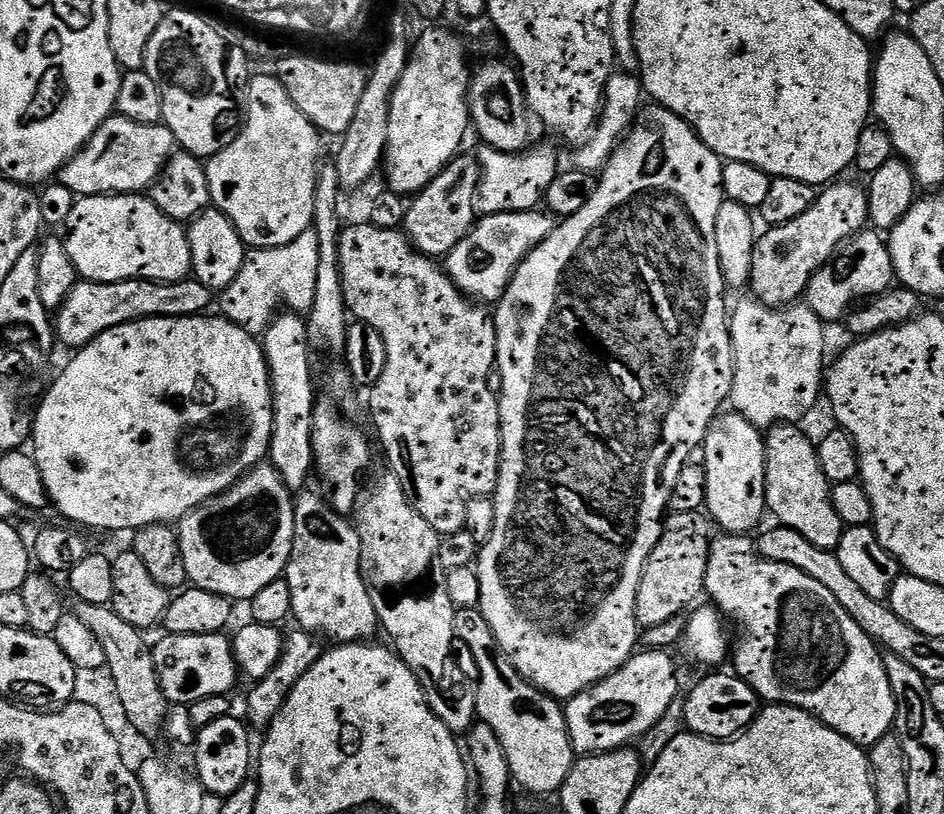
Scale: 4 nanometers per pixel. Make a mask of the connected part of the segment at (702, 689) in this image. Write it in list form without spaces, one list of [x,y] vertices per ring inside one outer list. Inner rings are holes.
[[[716,670],[713,676],[704,676],[692,688],[692,693],[684,700],[684,723],[687,731],[694,732],[698,736],[705,736],[708,740],[730,740],[734,736],[740,735],[745,728],[749,728],[762,707],[760,695],[735,674],[727,676],[724,672]]]

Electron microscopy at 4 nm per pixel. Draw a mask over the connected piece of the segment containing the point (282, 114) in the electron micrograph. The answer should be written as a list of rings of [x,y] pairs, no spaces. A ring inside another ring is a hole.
[[[253,75],[246,85],[242,104],[246,109],[246,119],[240,132],[234,138],[234,142],[226,146],[226,150],[211,157],[206,164],[211,207],[227,214],[249,249],[286,246],[286,242],[300,240],[303,232],[307,228],[309,231],[314,224],[314,194],[318,165],[322,160],[322,136],[308,121],[306,114],[302,114],[302,110],[298,110],[298,106],[290,102],[275,75]]]

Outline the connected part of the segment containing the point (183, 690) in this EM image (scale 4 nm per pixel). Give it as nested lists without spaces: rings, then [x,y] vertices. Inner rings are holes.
[[[215,632],[185,636],[164,634],[161,637],[157,644],[151,645],[151,650],[154,670],[169,705],[187,706],[202,698],[228,696],[231,693],[231,688],[238,681],[238,669],[232,642],[227,635]]]

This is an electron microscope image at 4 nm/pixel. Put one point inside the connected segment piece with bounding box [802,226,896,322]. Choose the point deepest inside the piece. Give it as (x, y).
(861, 268)

